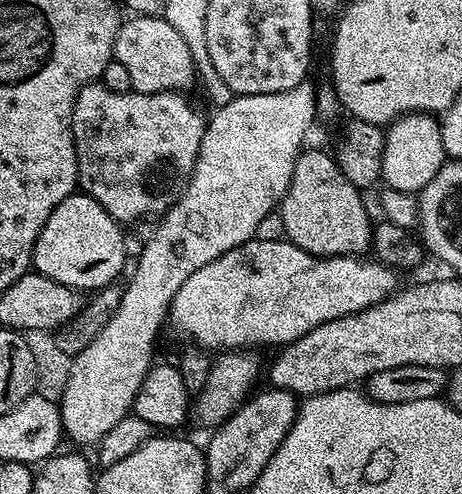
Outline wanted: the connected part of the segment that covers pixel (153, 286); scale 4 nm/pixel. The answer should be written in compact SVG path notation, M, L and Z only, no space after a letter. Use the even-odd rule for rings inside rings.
M304 82L293 86L293 90L285 90L277 94L249 94L248 96L234 95L232 101L227 106L215 108L207 120L207 129L201 140L201 150L197 154L197 162L193 166L193 174L187 179L187 186L179 195L179 201L174 204L169 211L164 212L159 224L155 228L155 233L147 240L147 245L139 252L139 261L135 264L135 269L131 272L131 281L125 284L123 288L123 297L117 306L117 310L113 314L113 318L109 318L109 322L105 322L105 326L101 326L101 334L97 334L97 338L93 338L93 342L89 342L89 346L85 346L85 350L81 350L70 361L71 369L67 372L67 381L63 384L63 397L58 397L57 403L59 406L59 417L63 423L63 435L69 438L75 444L91 444L98 445L105 434L109 434L109 430L113 430L113 426L117 426L117 422L121 422L121 418L125 418L134 409L135 399L137 398L137 390L141 390L141 382L145 378L145 374L152 368L155 356L155 343L159 340L159 331L162 330L163 324L168 323L171 303L177 294L177 290L181 290L181 286L185 282L185 278L189 278L189 274L193 274L197 270L201 270L201 266L209 266L209 262L213 262L217 258L221 258L221 254L229 254L229 250L233 250L237 246L244 244L246 240L252 239L255 236L257 226L261 226L261 218L265 218L271 212L276 211L283 203L283 196L289 190L289 182L293 178L293 166L297 166L297 158L299 153L304 151L305 144L303 139L307 136L307 131L311 128L311 123L316 123L317 113L315 111L315 93L316 85L311 85L311 82Z

